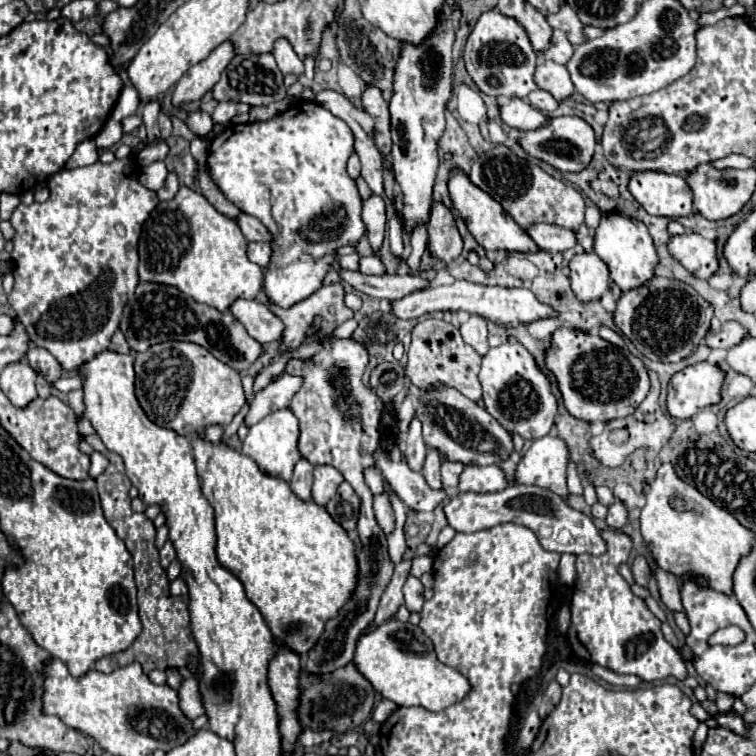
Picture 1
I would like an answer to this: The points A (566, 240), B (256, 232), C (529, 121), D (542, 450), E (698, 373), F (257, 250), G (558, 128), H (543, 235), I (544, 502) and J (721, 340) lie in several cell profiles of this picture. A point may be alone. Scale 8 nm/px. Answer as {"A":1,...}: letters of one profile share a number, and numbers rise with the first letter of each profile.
{"A":1,"B":2,"C":3,"D":4,"E":5,"F":6,"G":7,"H":1,"I":8,"J":9}

